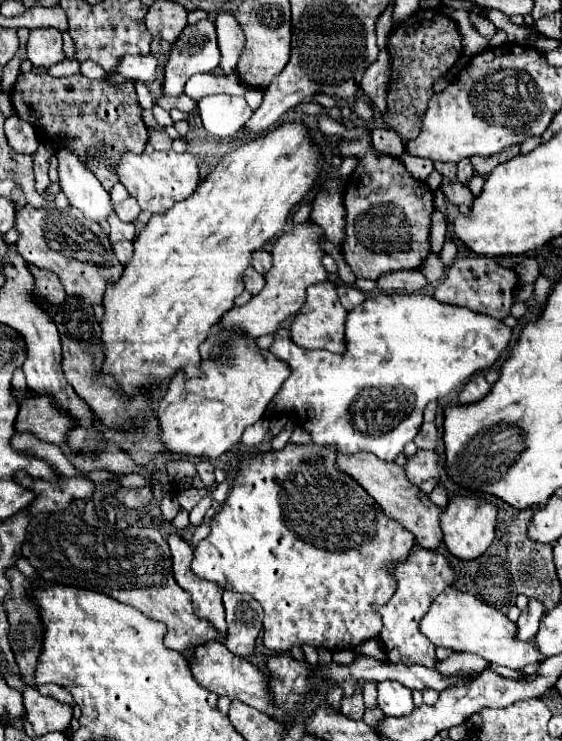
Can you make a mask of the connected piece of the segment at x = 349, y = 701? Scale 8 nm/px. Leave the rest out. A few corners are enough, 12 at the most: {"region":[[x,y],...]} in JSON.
{"region":[[355,690],[343,698],[339,712],[351,720],[361,720],[363,692]]}

